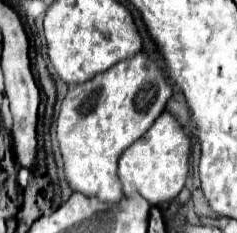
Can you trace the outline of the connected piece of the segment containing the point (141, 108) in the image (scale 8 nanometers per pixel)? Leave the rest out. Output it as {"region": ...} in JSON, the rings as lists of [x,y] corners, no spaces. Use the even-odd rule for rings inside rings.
{"region":[[[141,51],[81,85],[71,85],[57,119],[57,139],[65,161],[65,179],[71,189],[107,203],[117,203],[123,197],[117,161],[165,111],[171,95],[173,89],[167,83],[163,69]]]}

